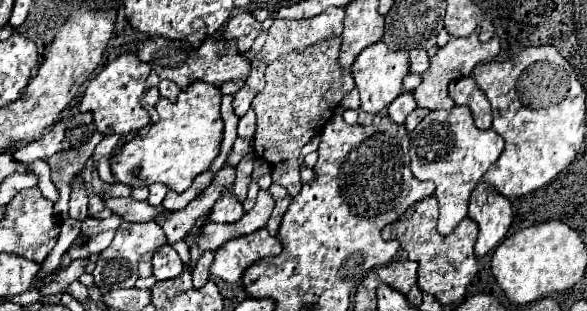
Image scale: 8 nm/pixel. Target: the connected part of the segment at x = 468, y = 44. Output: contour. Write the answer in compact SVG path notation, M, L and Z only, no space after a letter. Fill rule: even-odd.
M478 32L470 34L468 38L450 38L446 46L442 46L432 58L430 58L430 68L428 72L422 74L422 84L414 90L414 98L416 98L416 104L422 106L422 108L428 108L428 110L436 110L436 108L444 108L444 110L452 110L454 102L452 98L448 96L448 84L456 78L462 78L462 76L470 76L474 66L478 62L488 62L492 60L496 54L500 52L500 38L492 38L488 42L480 42L478 40Z

